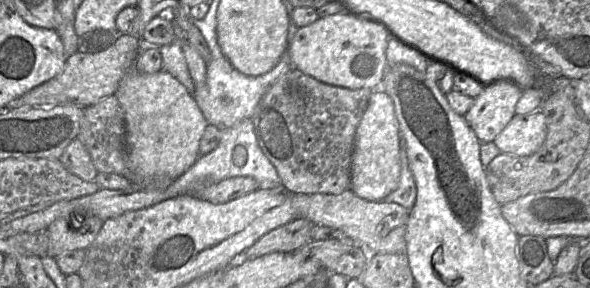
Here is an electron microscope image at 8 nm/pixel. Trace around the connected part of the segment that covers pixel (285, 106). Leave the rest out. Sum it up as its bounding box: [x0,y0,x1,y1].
[252,68,373,194]

